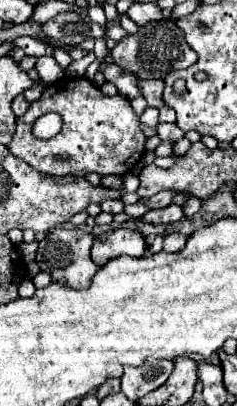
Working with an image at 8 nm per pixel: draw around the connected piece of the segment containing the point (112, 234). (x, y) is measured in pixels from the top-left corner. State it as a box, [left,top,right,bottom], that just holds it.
[92,228,148,266]

